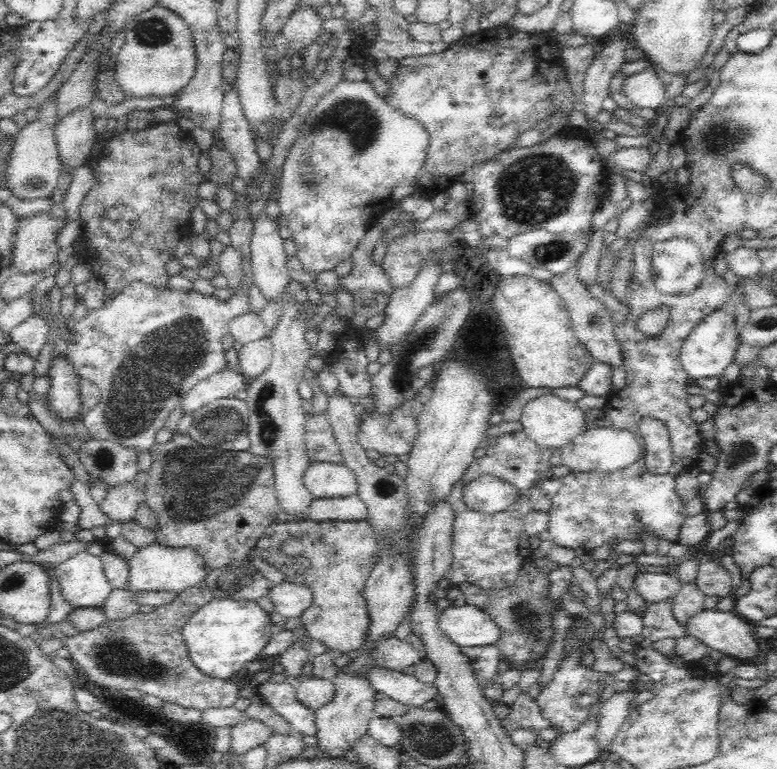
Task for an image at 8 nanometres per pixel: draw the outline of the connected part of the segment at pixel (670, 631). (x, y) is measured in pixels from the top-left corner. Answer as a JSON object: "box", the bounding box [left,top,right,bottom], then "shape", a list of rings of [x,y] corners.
{"box":[642,599,689,644],"shape":[[[673,599],[652,603],[644,615],[642,636],[652,644],[665,638],[678,639],[689,636],[684,625],[680,625],[672,615]]]}

